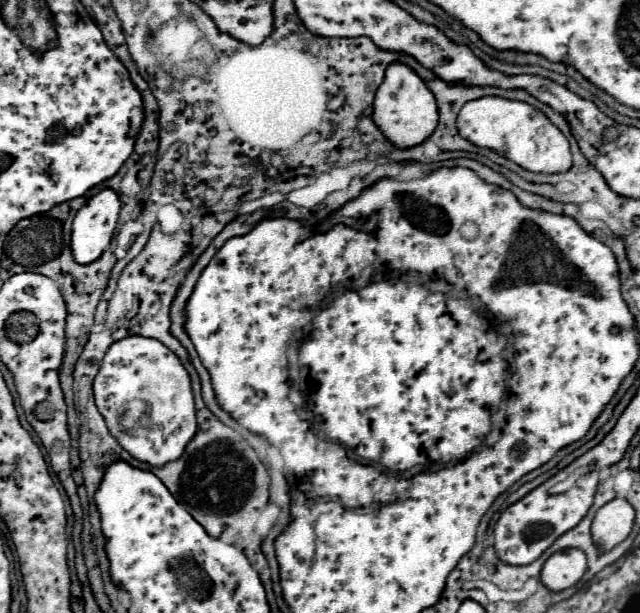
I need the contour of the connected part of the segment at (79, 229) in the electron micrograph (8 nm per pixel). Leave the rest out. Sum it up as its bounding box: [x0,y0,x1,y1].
[71,188,119,264]

